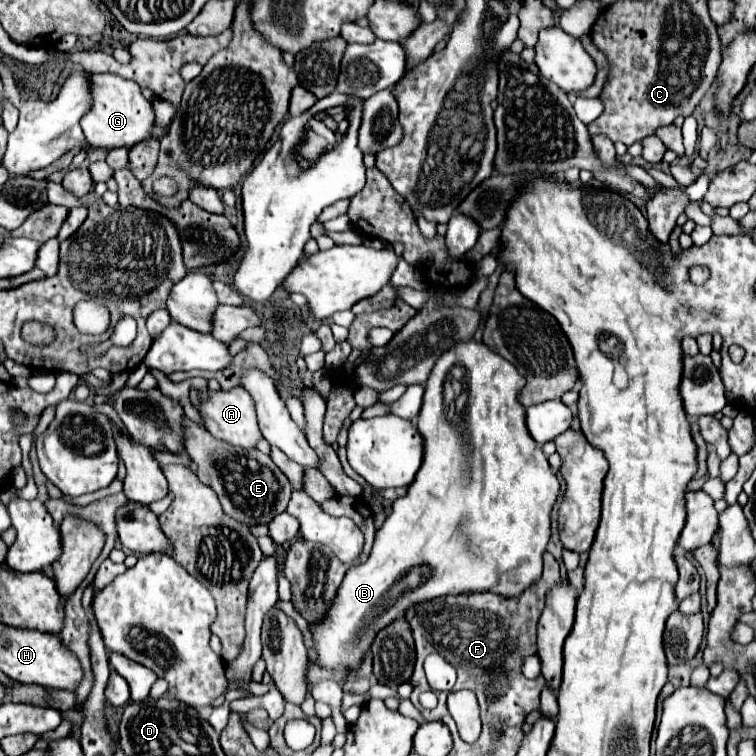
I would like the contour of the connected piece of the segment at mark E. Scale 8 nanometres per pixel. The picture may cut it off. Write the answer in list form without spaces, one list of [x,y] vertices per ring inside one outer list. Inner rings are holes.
[[[182,417],[182,431],[184,449],[198,463],[198,479],[216,491],[226,515],[244,525],[268,525],[274,515],[286,509],[286,503],[290,501],[292,493],[290,481],[268,455],[258,449],[248,449],[246,453],[242,447],[234,447],[226,441],[220,441],[210,435],[204,425],[188,417]]]

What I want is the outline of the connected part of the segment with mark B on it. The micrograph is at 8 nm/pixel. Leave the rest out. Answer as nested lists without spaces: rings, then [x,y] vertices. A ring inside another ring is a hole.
[[[462,341],[436,361],[432,375],[424,385],[424,401],[416,419],[416,427],[424,439],[424,457],[416,481],[408,487],[404,497],[394,501],[384,525],[376,531],[370,559],[364,565],[350,567],[346,573],[326,619],[322,619],[320,625],[310,625],[316,641],[316,663],[312,663],[312,669],[318,663],[338,663],[356,669],[370,649],[374,635],[418,601],[476,591],[514,597],[540,579],[542,553],[550,539],[550,515],[560,495],[560,481],[552,473],[548,459],[538,449],[534,437],[528,435],[526,409],[518,401],[522,385],[526,385],[526,379],[522,379],[516,367],[482,341]],[[454,365],[462,365],[468,379],[468,403],[462,413],[462,425],[452,425],[446,419],[444,405],[442,381]],[[416,565],[430,565],[432,577],[424,585],[390,601],[388,593],[394,583]]]

